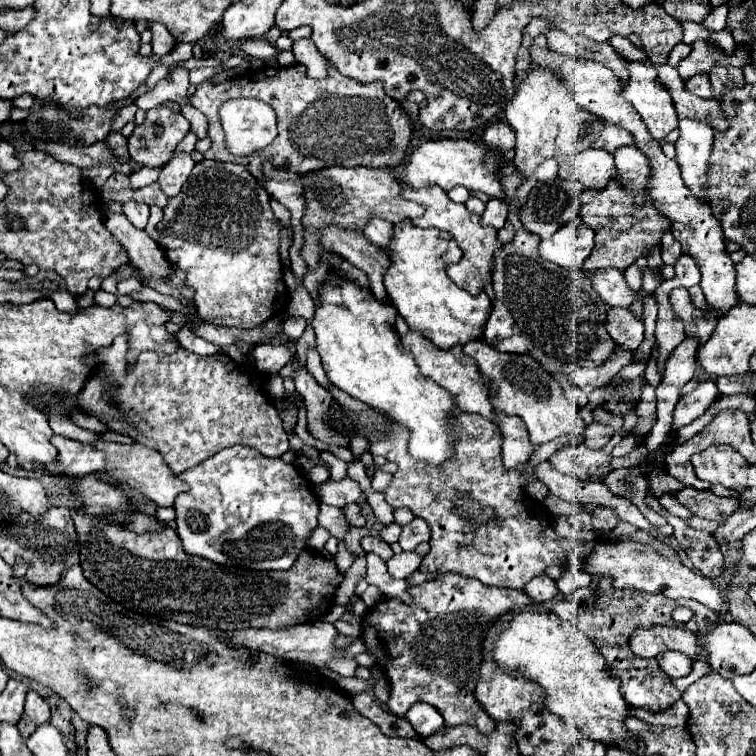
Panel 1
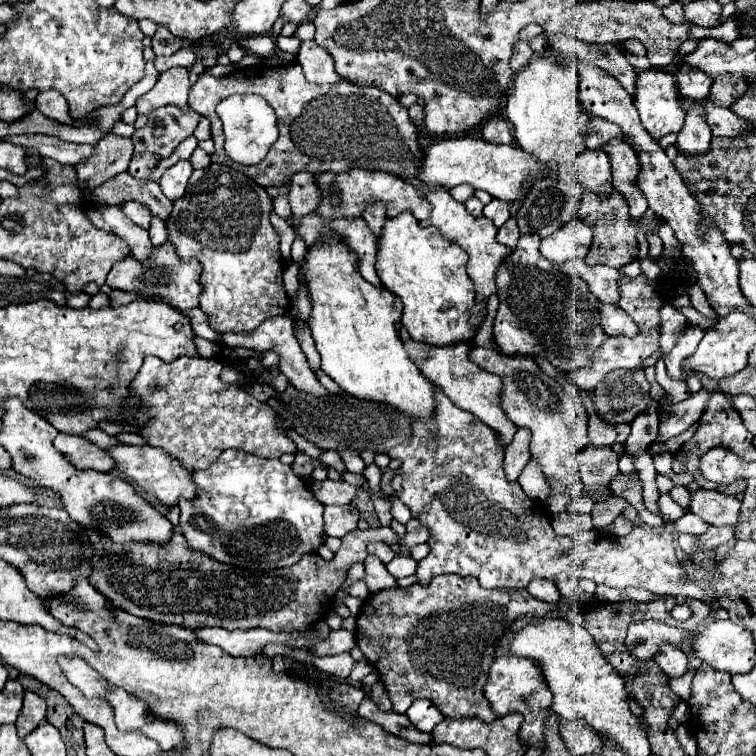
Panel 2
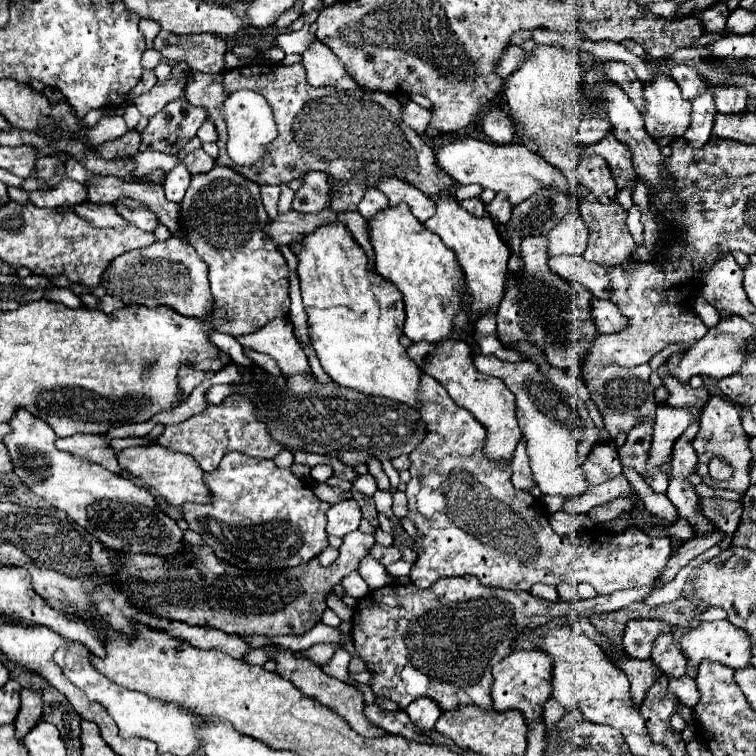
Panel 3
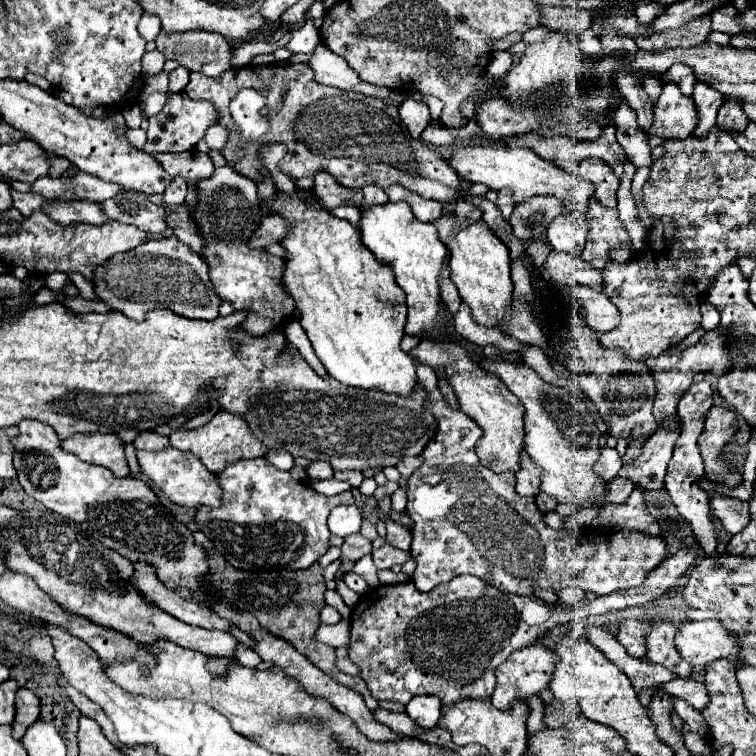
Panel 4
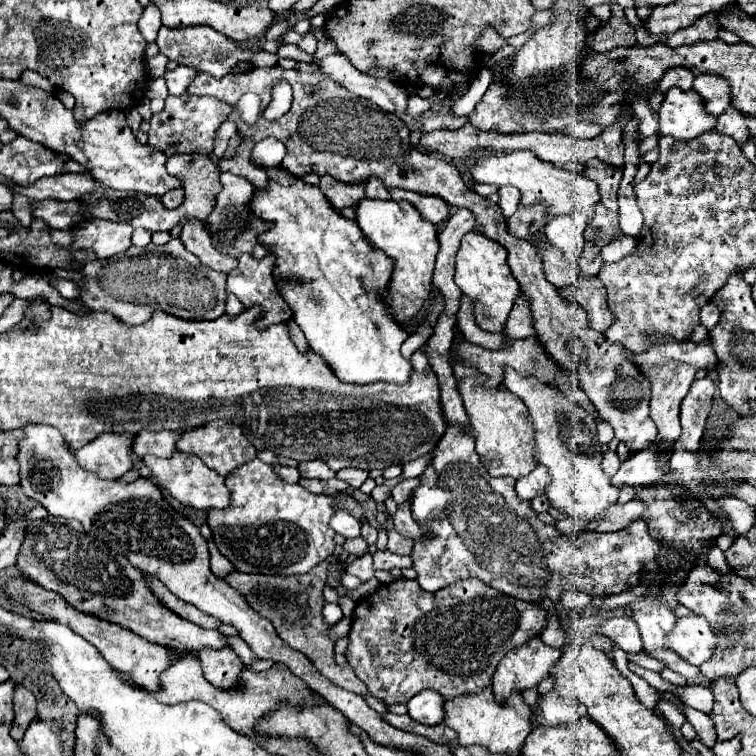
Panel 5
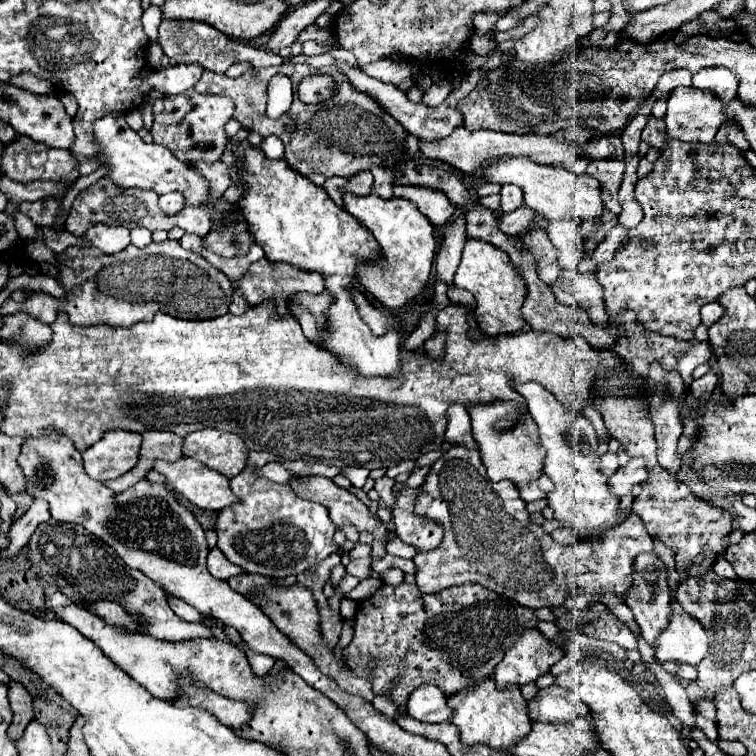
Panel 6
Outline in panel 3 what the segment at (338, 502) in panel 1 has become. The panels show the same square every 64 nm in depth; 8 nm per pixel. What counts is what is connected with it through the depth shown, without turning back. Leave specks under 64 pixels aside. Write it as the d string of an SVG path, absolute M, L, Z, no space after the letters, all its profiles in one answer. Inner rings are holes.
M314 484L312 492L314 492L320 500L324 500L324 502L328 502L328 504L338 504L338 502L346 500L346 498L344 498L346 492L340 490L340 488L334 488L334 486L330 486L330 484Z

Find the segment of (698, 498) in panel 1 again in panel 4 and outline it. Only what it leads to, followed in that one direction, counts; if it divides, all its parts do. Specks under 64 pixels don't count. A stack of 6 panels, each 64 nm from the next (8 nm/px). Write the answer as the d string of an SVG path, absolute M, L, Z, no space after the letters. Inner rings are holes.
M712 498L710 510L728 534L740 532L748 524L748 504L736 498Z

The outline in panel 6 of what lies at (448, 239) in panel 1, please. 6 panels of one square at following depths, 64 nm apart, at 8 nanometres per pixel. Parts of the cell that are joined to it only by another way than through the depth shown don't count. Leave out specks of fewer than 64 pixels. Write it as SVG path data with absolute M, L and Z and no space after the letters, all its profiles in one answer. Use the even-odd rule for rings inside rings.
M346 196L346 210L362 222L376 238L384 252L384 264L380 268L360 268L360 284L366 292L370 292L376 300L380 300L390 310L402 310L416 302L420 292L424 290L434 254L436 254L436 240L432 224L426 220L424 214L418 212L418 208L410 200L402 198L390 198L384 200L380 196Z

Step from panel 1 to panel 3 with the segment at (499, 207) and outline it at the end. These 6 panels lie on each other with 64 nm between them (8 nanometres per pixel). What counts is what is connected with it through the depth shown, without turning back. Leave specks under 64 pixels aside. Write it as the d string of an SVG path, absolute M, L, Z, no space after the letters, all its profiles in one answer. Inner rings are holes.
M496 194L496 198L486 206L486 212L498 220L498 224L508 224L510 220L510 212L512 212L512 204L506 200L506 196Z

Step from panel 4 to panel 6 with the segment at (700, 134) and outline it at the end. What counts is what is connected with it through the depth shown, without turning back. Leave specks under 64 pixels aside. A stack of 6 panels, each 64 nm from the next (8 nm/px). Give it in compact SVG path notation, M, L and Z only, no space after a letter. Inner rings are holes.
M708 68L694 74L692 86L714 94L722 104L728 104L732 98L736 98L736 76L724 74L724 68Z

